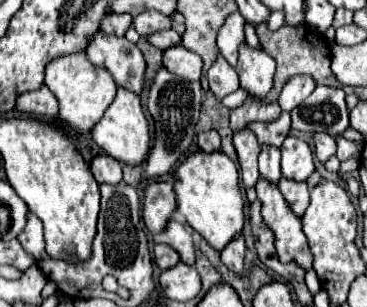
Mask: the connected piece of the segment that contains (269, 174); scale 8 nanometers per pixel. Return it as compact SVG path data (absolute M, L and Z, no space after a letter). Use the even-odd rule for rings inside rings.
M261 145L259 153L259 173L269 179L271 183L277 183L281 177L281 151L273 145Z

